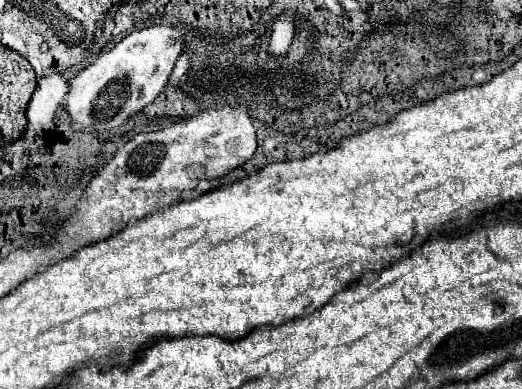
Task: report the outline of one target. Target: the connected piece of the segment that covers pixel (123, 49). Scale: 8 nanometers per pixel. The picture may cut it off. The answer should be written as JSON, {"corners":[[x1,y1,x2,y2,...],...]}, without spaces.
{"corners":[[160,23,126,35,110,53,100,55,96,63,82,69,72,81,66,99,72,127,82,131,110,131,122,125,132,113,144,109,166,89,182,47,184,27,178,25]]}

